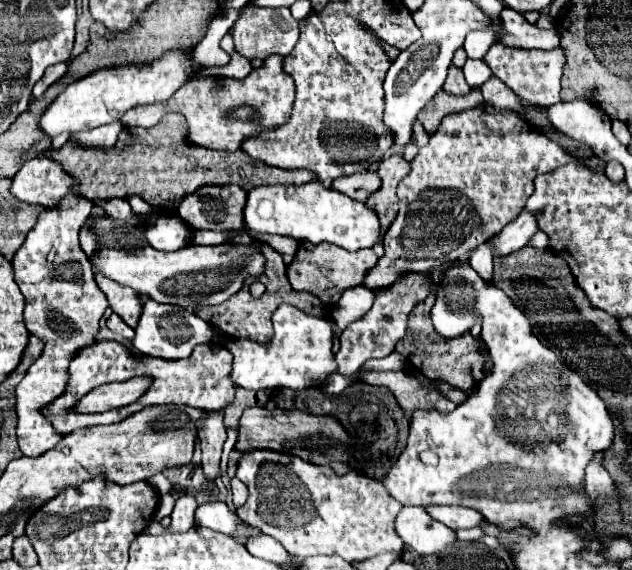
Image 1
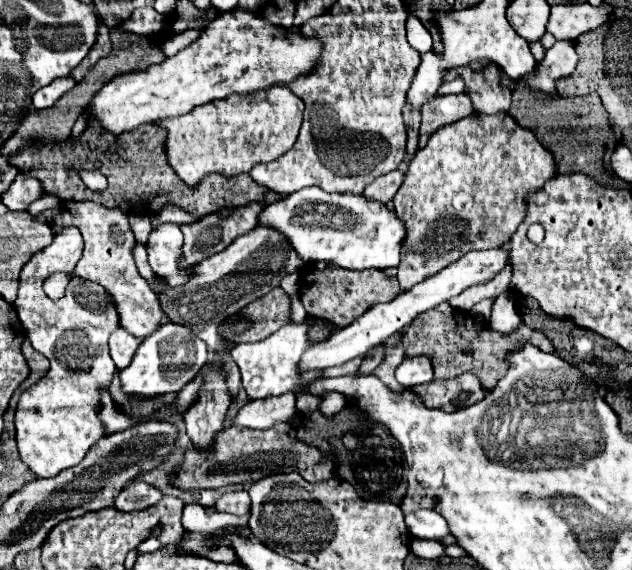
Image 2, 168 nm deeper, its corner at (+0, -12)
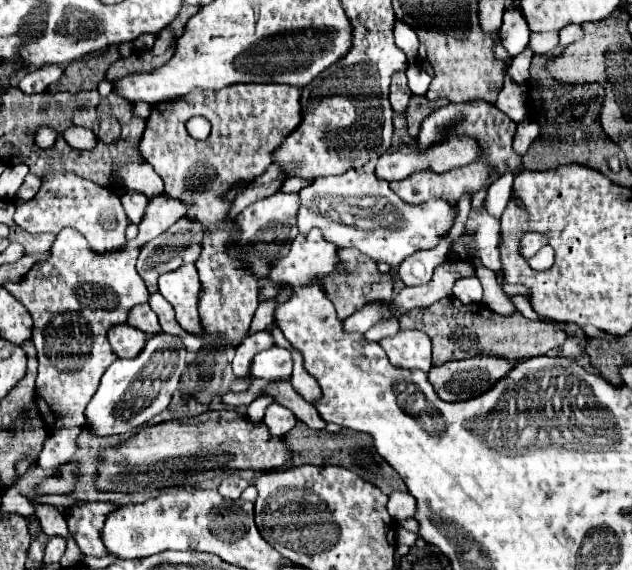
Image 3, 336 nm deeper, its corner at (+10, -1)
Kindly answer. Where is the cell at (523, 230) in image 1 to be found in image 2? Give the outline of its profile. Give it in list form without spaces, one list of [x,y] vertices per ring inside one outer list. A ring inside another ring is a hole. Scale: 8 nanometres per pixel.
[[[506,246],[500,248],[492,248],[492,250],[478,250],[478,252],[468,252],[466,256],[462,256],[460,260],[452,262],[448,268],[440,270],[436,276],[428,276],[426,280],[422,280],[420,284],[416,284],[414,288],[410,288],[408,292],[402,292],[396,300],[386,302],[386,304],[376,304],[372,306],[368,312],[364,312],[356,322],[352,322],[346,328],[336,330],[336,334],[332,334],[324,344],[316,344],[312,346],[300,360],[300,370],[324,370],[330,366],[340,366],[356,356],[364,356],[370,348],[374,348],[376,344],[382,344],[386,338],[390,338],[392,334],[404,330],[418,314],[434,308],[436,304],[448,302],[450,298],[458,296],[460,292],[464,292],[466,288],[474,286],[474,284],[484,284],[488,280],[492,280],[506,264],[508,264],[508,256],[510,250]]]

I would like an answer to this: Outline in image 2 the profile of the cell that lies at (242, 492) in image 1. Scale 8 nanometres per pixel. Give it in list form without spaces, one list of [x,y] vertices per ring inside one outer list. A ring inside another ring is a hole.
[[[244,490],[240,492],[226,492],[218,502],[216,502],[216,510],[220,512],[230,512],[236,516],[244,516],[250,512],[250,498]]]

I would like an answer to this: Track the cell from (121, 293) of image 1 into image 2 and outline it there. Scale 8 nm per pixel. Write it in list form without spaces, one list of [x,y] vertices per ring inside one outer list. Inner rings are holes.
[[[60,202],[54,210],[46,210],[40,214],[40,220],[48,222],[54,230],[60,226],[78,226],[84,238],[84,254],[76,266],[76,276],[90,280],[94,284],[100,284],[106,288],[106,292],[112,296],[120,326],[130,332],[132,336],[146,338],[162,324],[162,310],[158,304],[158,296],[148,286],[148,282],[138,274],[134,258],[132,258],[132,246],[134,246],[134,234],[130,230],[128,218],[120,208],[106,208],[96,202]]]

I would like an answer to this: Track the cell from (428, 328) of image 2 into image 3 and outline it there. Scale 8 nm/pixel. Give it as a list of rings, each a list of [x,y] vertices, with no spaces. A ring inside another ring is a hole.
[[[444,297],[430,307],[412,309],[400,317],[400,329],[422,329],[428,333],[434,345],[434,365],[444,365],[448,361],[458,361],[476,355],[498,355],[506,359],[530,359],[538,355],[546,355],[550,349],[558,349],[568,337],[564,329],[530,321],[522,313],[514,313],[510,317],[502,317],[490,311],[482,303],[464,305],[456,297]]]

